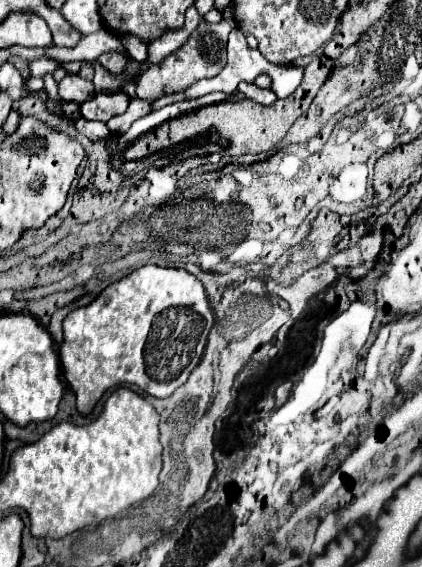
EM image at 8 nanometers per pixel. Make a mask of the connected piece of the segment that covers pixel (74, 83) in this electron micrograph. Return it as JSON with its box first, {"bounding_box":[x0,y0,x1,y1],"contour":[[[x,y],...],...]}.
{"bounding_box":[60,73,90,103],"contour":[[[68,73],[60,83],[60,95],[66,101],[76,101],[76,103],[84,103],[90,97],[90,83],[88,79],[80,77],[78,73]]]}

